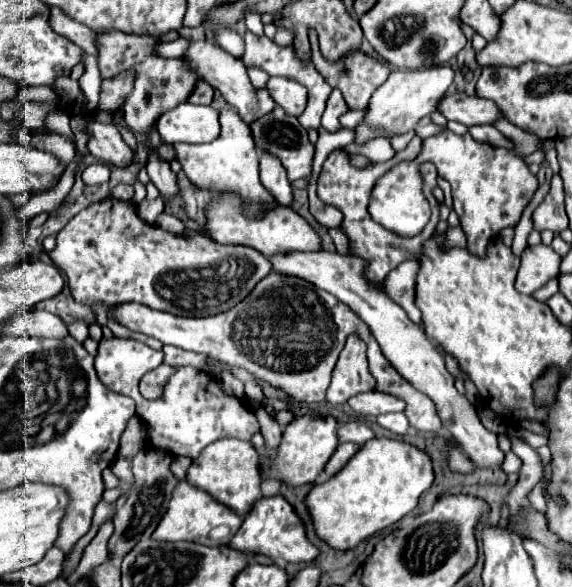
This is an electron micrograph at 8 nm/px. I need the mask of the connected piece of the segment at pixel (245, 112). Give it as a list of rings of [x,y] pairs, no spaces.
[[[207,38],[203,42],[189,42],[189,48],[183,54],[183,58],[187,58],[191,62],[191,66],[197,70],[197,74],[199,74],[201,80],[209,82],[213,88],[217,88],[223,94],[223,98],[227,100],[227,104],[231,108],[235,108],[235,112],[247,124],[251,124],[251,122],[259,120],[261,116],[265,116],[267,112],[275,110],[277,104],[271,100],[271,94],[265,88],[257,90],[257,88],[251,86],[251,80],[247,76],[247,68],[243,64],[243,60],[239,60],[239,58],[223,52],[217,44],[211,42],[211,38]]]

